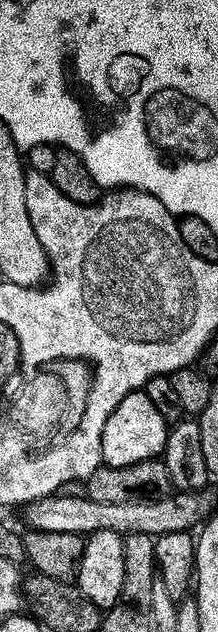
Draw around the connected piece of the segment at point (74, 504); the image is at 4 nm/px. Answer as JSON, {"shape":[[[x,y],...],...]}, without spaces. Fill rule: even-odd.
{"shape":[[[54,495],[43,501],[35,501],[24,510],[29,520],[29,529],[38,533],[79,533],[92,535],[99,531],[117,531],[122,535],[145,533],[154,539],[165,537],[169,533],[189,533],[196,523],[201,509],[196,500],[185,499],[180,505],[174,499],[138,499],[121,506],[104,506],[80,497],[65,497]],[[153,500],[153,501],[145,501]]]}

